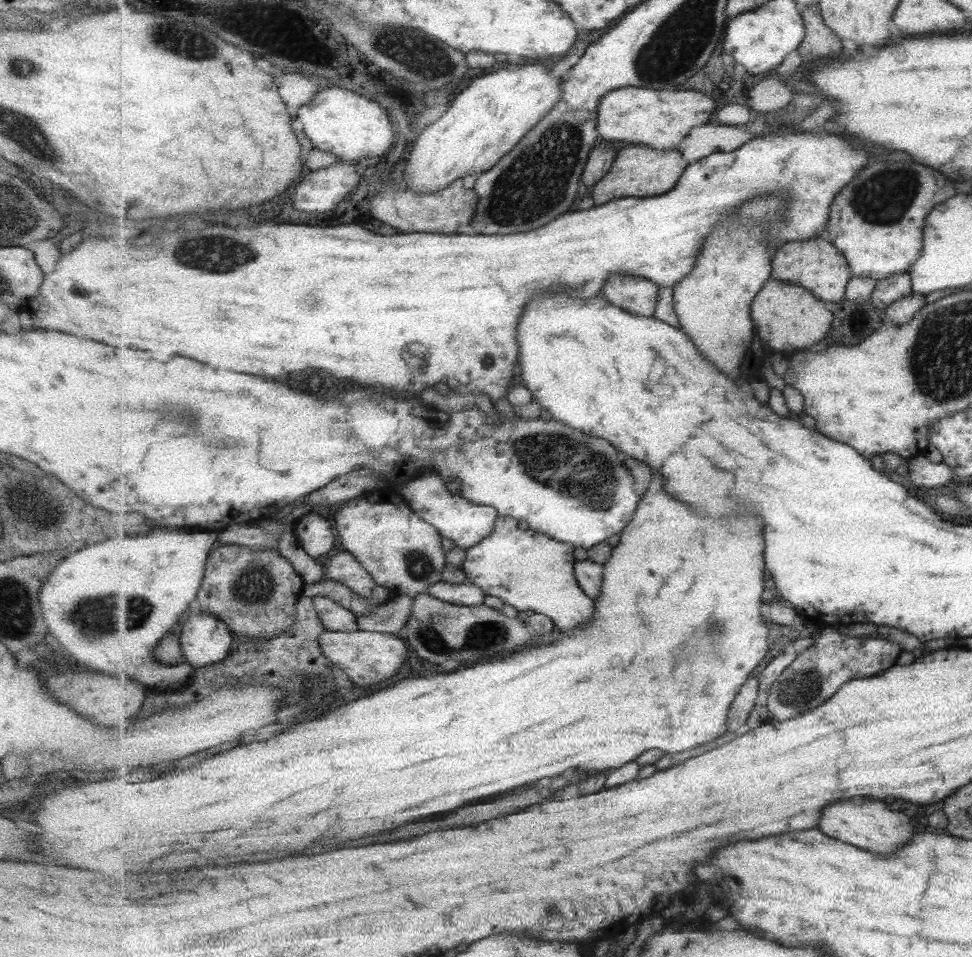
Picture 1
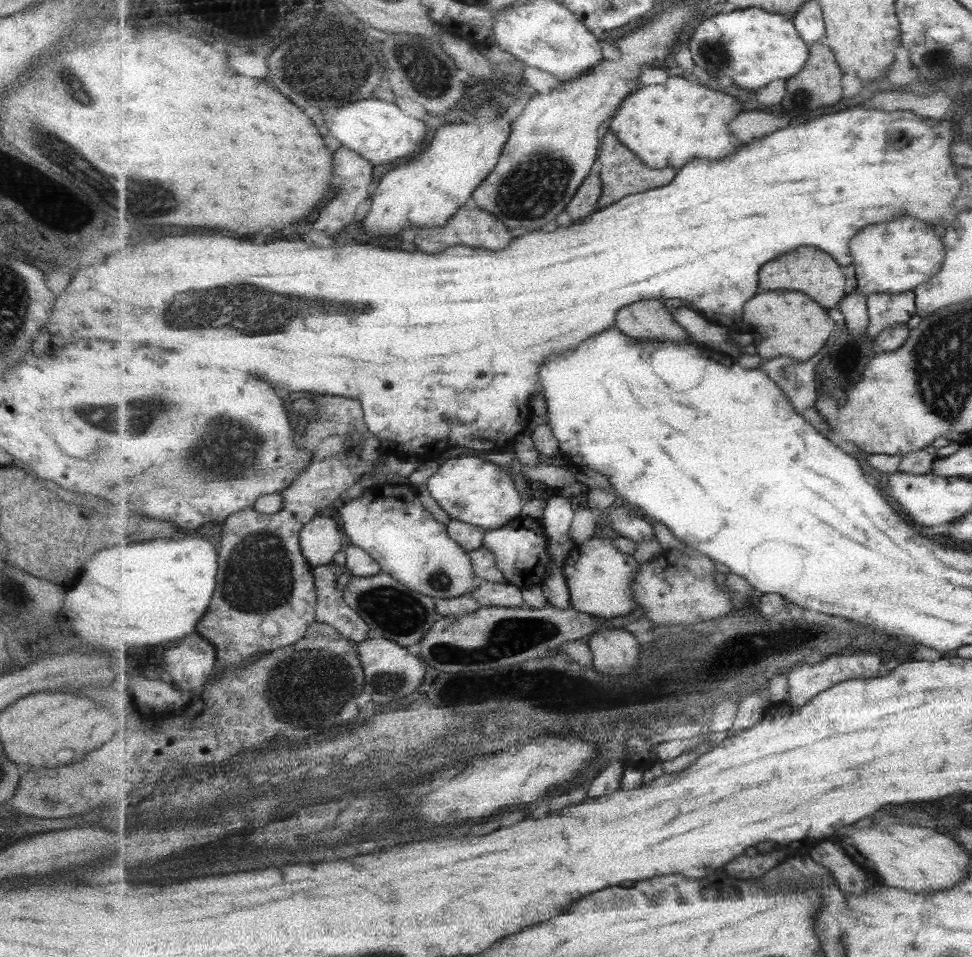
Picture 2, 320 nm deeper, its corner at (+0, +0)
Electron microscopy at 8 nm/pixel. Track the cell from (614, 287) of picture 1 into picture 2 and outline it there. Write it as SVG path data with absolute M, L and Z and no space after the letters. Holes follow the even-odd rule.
M642 300L625 306L617 313L616 327L623 334L644 340L661 340L671 342L691 342L690 332L677 323L672 310L663 300Z

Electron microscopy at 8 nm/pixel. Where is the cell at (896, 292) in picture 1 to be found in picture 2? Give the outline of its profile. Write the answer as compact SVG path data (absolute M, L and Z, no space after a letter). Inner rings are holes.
M914 291L901 294L875 293L868 296L870 325L868 334L877 338L882 332L898 324L907 324L918 315Z

